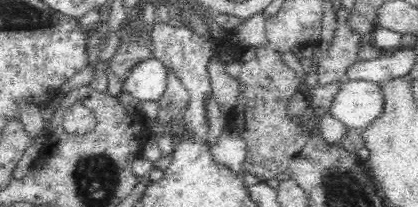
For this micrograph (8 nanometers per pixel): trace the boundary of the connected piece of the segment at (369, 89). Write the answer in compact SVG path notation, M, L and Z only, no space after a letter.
M349 80L337 92L330 108L331 116L351 131L363 131L378 121L385 111L385 95L378 83Z

